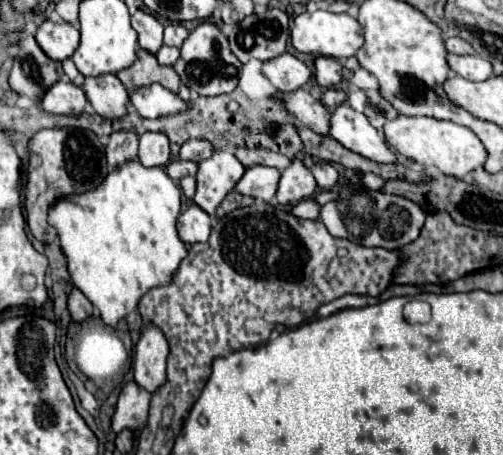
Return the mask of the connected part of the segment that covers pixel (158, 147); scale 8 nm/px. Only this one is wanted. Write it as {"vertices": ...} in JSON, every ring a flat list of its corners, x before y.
{"vertices":[[145,132,139,140,139,162,147,168,165,166,169,162,169,140,161,132]]}

